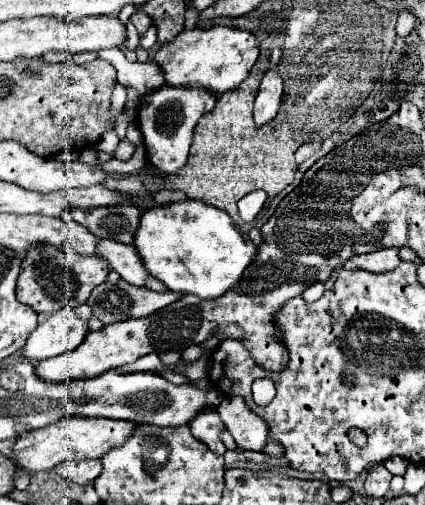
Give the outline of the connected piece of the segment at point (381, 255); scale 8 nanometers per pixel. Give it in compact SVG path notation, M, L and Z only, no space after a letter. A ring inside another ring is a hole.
M384 248L384 250L378 250L378 252L354 256L352 262L360 270L390 272L390 270L394 270L400 264L400 258L398 258L398 248Z

